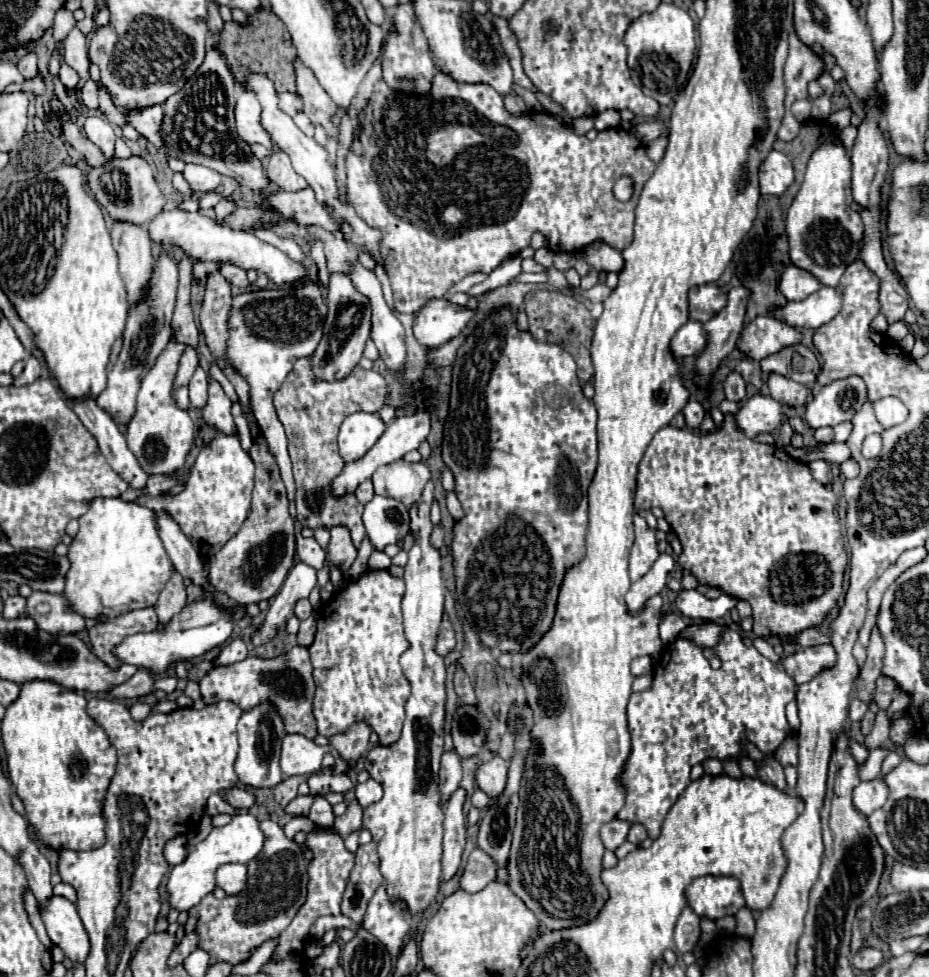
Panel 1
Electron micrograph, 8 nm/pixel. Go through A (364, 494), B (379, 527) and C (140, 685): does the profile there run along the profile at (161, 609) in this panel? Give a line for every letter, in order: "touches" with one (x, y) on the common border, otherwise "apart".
A: apart
B: apart
C: apart

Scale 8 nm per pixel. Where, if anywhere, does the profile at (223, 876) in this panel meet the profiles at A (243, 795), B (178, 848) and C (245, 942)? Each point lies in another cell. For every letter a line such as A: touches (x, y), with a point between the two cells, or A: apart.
A: apart
B: apart
C: touches (245, 883)

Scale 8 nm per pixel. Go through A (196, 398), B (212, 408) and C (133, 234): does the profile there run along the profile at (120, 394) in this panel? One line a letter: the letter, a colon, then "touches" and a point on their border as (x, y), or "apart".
A: apart
B: apart
C: touches (147, 286)

